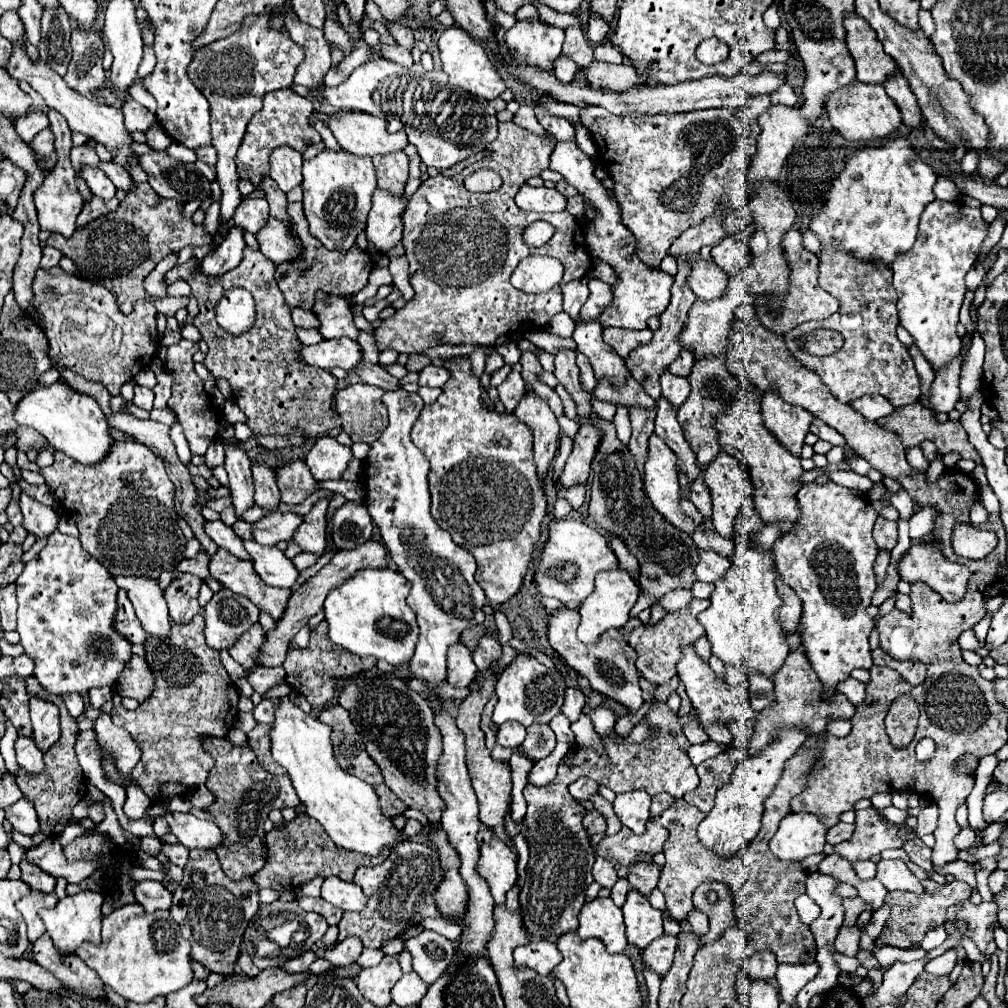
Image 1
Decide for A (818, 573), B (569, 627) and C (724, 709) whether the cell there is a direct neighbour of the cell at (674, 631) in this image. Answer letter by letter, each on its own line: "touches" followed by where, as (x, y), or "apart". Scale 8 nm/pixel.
A: apart
B: touches (636, 655)
C: touches (682, 657)

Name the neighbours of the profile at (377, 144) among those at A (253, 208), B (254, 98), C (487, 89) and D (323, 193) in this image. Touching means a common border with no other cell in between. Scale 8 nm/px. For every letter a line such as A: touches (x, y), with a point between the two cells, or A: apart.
A: apart
B: apart
C: apart
D: touches (354, 153)

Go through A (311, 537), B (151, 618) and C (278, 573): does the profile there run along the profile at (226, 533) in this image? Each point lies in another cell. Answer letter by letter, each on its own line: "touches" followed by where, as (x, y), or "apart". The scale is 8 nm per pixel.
A: apart
B: apart
C: touches (246, 549)

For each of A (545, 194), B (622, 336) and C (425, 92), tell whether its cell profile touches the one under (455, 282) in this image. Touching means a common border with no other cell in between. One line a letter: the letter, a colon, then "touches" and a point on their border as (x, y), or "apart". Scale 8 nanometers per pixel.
A: touches (532, 210)
B: apart
C: touches (495, 138)

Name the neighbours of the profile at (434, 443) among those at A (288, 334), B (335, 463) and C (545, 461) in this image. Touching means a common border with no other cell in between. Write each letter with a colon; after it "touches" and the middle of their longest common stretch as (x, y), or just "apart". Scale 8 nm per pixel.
A: apart
B: apart
C: touches (532, 444)

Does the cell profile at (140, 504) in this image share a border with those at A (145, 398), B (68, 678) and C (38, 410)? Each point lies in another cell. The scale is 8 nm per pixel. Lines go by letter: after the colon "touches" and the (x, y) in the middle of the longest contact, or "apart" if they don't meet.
A: apart
B: touches (95, 558)
C: touches (82, 463)

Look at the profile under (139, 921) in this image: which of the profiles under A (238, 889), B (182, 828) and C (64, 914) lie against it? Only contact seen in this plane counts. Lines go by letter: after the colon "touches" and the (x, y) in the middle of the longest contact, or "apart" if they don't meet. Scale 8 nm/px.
A: touches (181, 934)
B: apart
C: touches (91, 942)

